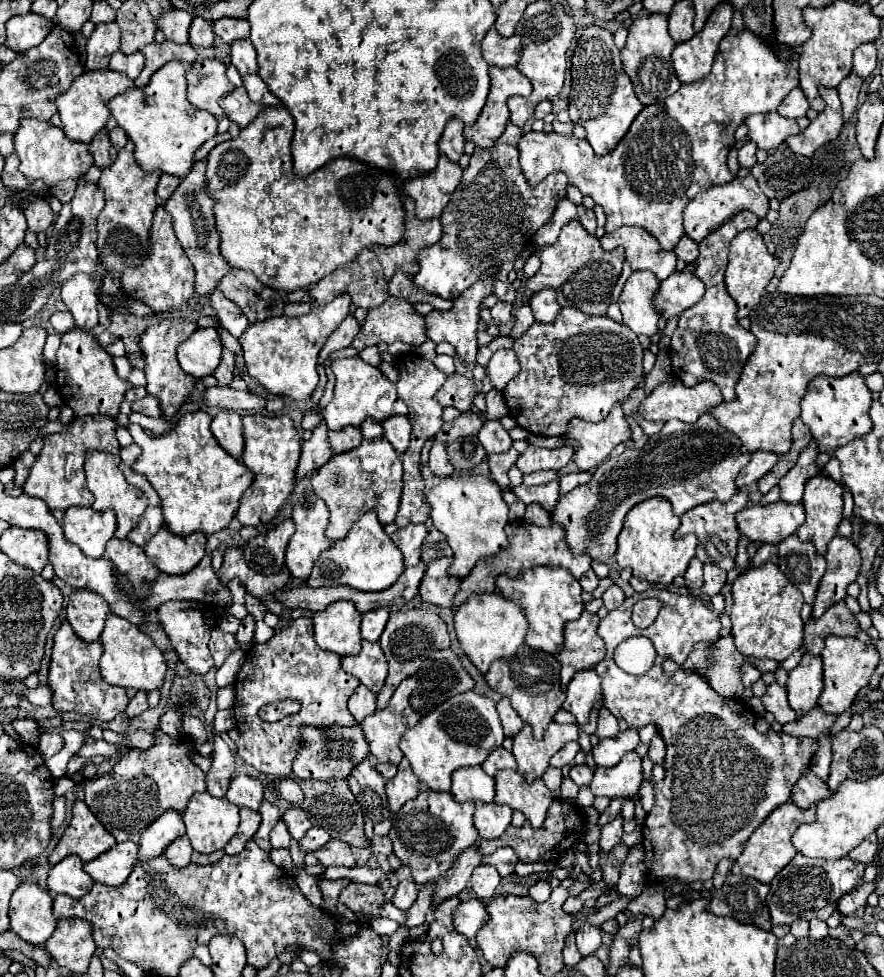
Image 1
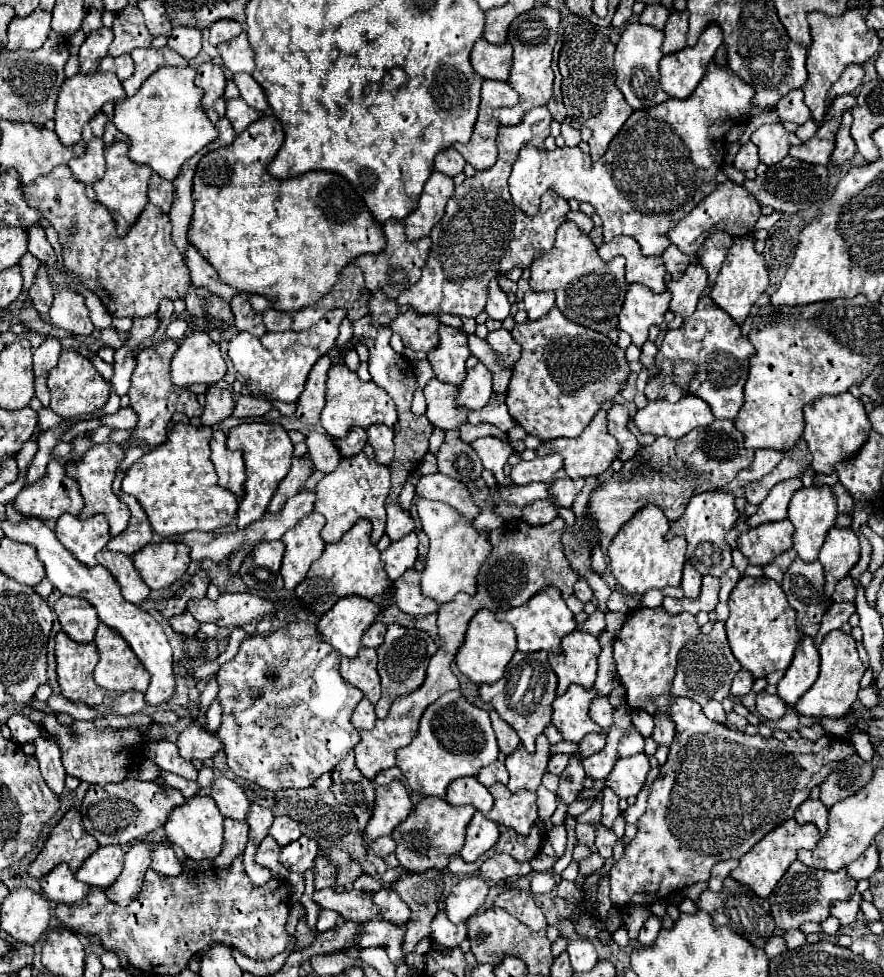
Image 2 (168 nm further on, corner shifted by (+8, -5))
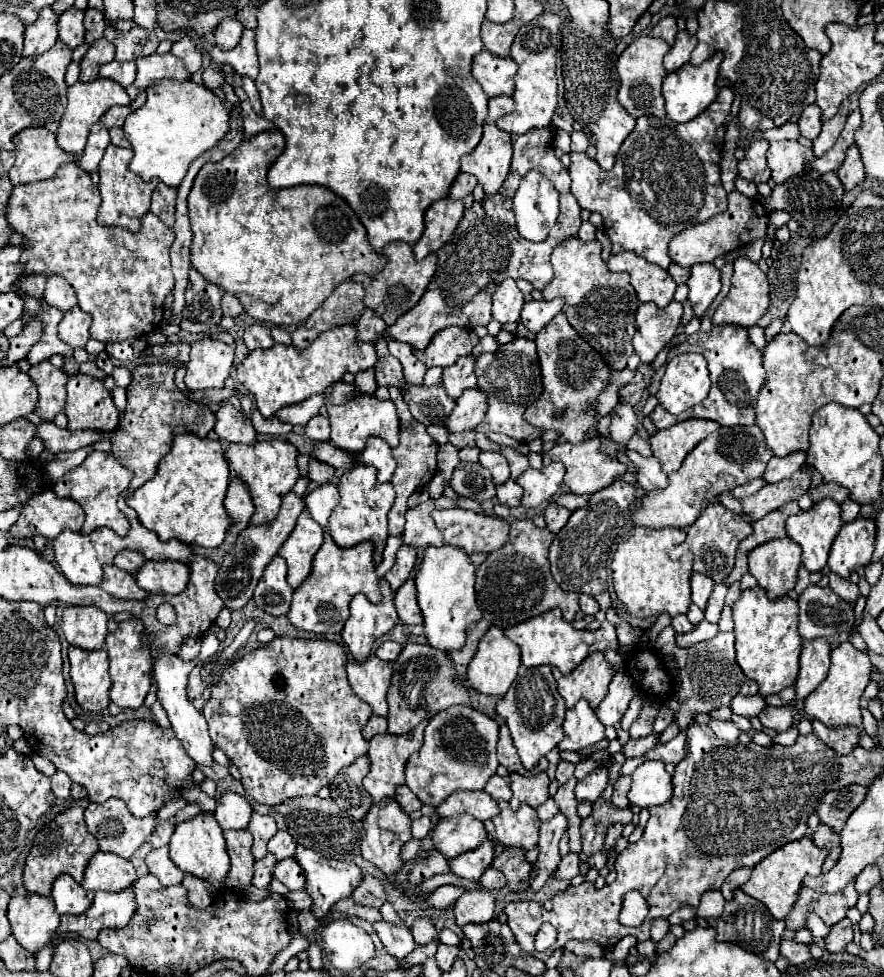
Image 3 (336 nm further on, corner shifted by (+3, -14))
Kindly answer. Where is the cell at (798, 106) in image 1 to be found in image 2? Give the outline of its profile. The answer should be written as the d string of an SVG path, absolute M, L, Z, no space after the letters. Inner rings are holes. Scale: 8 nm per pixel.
M793 89L791 93L787 93L775 107L775 111L779 113L781 121L793 121L797 125L803 125L805 121L811 119L809 107L803 101L803 91L801 89Z

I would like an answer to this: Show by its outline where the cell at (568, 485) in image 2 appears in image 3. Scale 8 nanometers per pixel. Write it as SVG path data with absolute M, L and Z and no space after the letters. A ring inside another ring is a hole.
M560 494L560 496L554 496L554 502L558 502L558 506L564 506L568 510L578 510L582 506L586 506L590 500L590 494Z

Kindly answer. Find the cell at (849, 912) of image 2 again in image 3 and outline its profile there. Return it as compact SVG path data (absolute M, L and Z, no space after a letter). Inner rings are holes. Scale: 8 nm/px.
M844 918L842 922L838 922L838 926L830 928L830 934L826 938L826 948L828 952L842 952L850 940L852 940L852 922Z

